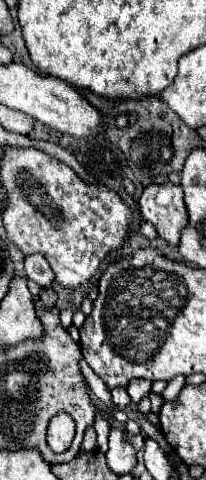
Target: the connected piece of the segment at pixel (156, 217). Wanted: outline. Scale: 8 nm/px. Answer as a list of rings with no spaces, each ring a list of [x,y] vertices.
[[[170,181],[162,185],[148,185],[138,199],[138,207],[144,221],[150,221],[166,243],[178,245],[180,229],[188,223],[180,185]]]

